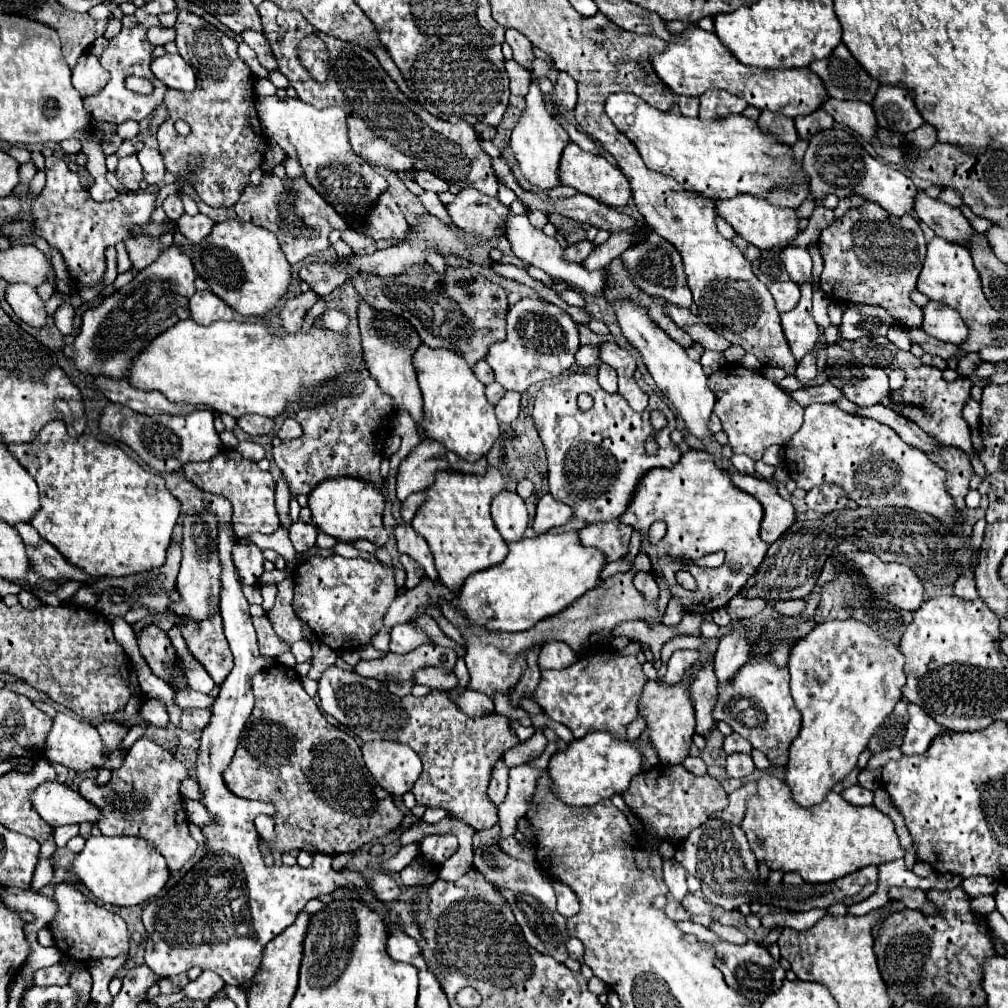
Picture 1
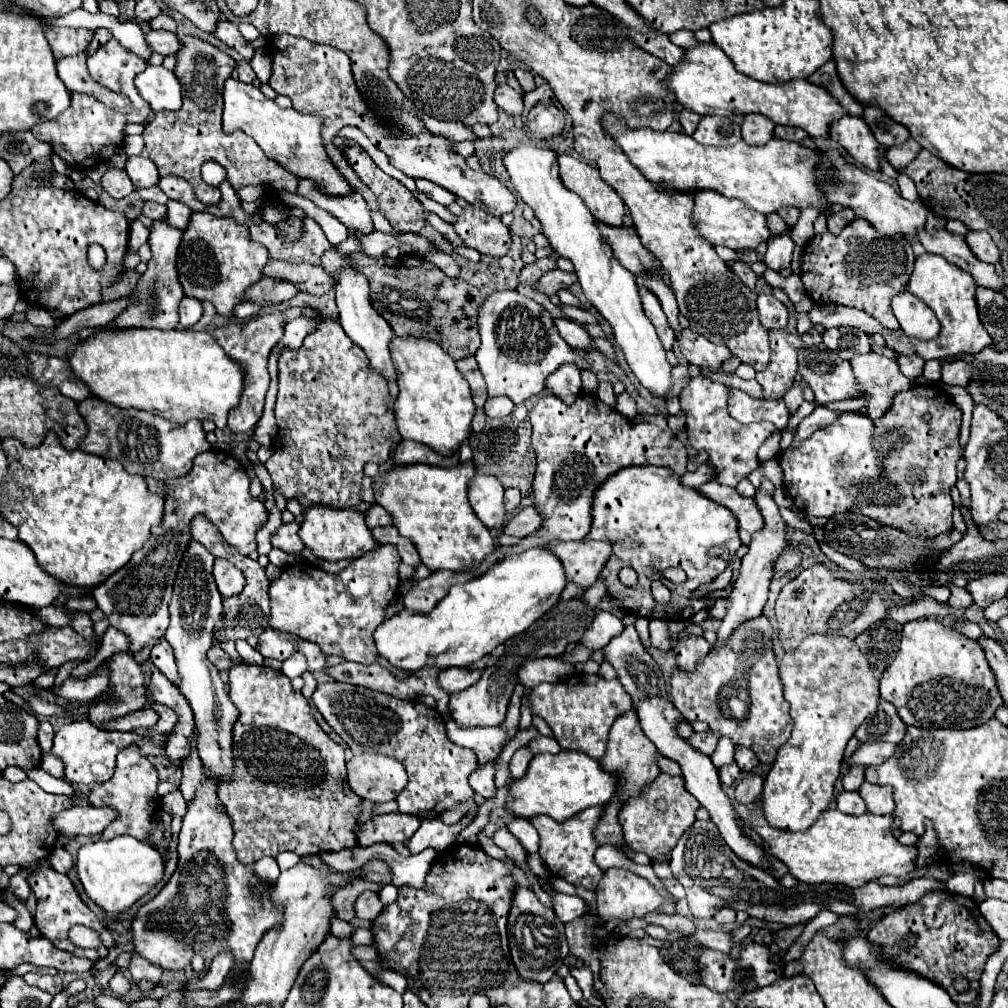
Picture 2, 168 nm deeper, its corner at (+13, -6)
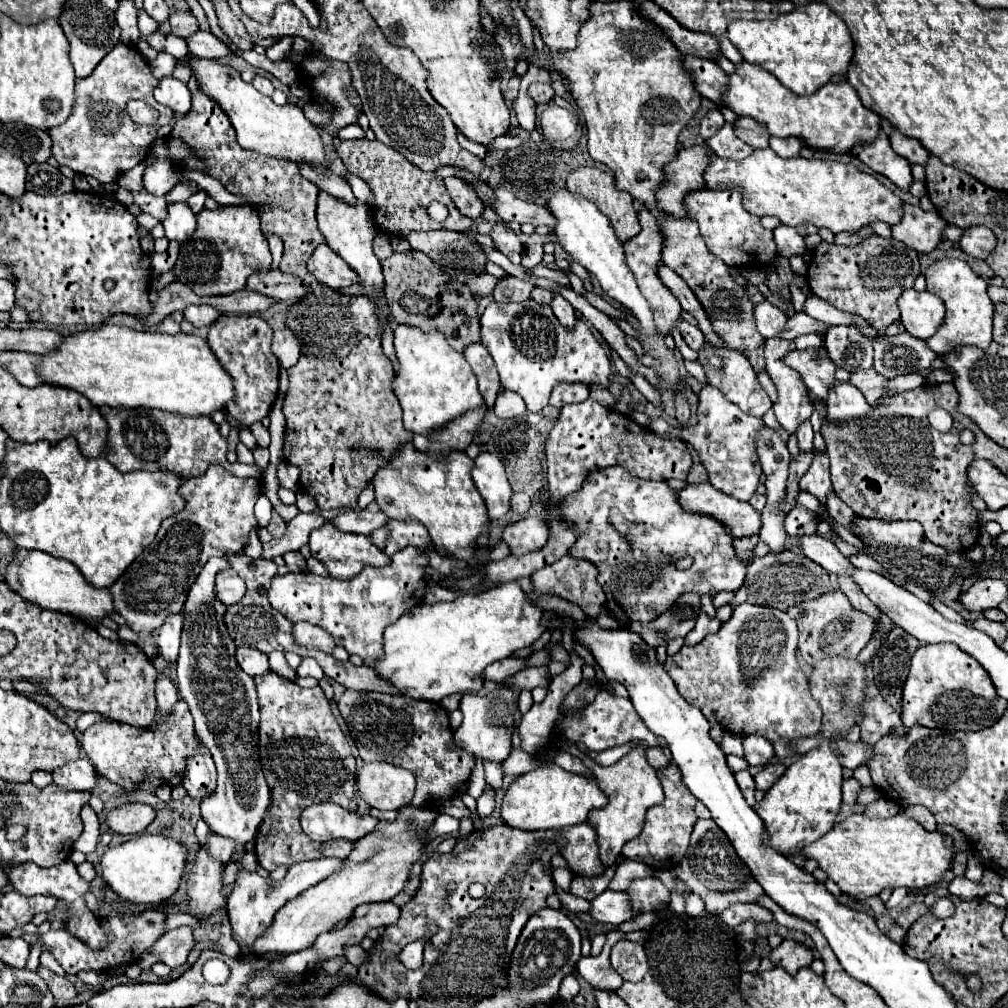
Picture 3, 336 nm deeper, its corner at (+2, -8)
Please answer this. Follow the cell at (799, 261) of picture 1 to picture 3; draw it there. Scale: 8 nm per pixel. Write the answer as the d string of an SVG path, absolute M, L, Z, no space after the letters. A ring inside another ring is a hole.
M779 224L775 230L775 244L777 244L777 252L785 258L791 258L795 254L805 254L805 242L803 242L803 236L793 228L793 226L785 226L785 224Z

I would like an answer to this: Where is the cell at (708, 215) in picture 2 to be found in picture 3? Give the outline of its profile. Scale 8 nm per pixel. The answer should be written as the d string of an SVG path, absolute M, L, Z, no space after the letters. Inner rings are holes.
M695 190L685 196L685 210L687 216L699 224L709 252L719 256L727 266L745 266L745 254L751 254L757 260L757 266L765 268L777 256L773 232L761 226L759 216L745 212L737 190Z

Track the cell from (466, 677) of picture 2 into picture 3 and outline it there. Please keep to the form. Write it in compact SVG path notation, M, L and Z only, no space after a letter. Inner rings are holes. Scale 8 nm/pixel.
M503 658L491 666L487 666L485 670L485 680L493 680L493 682L503 682L507 676L513 676L515 672L527 668L527 662L521 658Z

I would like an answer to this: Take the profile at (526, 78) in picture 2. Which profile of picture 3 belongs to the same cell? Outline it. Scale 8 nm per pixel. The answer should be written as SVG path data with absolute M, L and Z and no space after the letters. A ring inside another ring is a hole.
M531 84L529 86L529 96L537 104L547 104L555 96L555 92L553 92L553 88L549 84Z

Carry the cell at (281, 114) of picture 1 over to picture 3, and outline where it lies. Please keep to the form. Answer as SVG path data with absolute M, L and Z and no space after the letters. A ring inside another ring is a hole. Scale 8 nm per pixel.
M187 56L187 66L191 68L193 76L197 78L197 86L203 94L207 94L211 100L215 100L221 110L231 120L237 142L245 150L253 150L267 156L279 156L287 158L291 162L307 162L307 164L325 164L325 148L319 138L317 128L305 118L303 110L299 106L287 104L277 106L271 98L261 96L253 84L247 84L241 80L241 74L225 66L217 60L205 60L205 58L193 58Z

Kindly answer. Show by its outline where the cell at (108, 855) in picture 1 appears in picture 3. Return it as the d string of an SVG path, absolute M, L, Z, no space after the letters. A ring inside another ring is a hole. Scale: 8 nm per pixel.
M137 834L135 838L107 848L101 860L101 876L125 900L135 904L157 904L169 900L183 878L187 862L187 846L167 836Z

